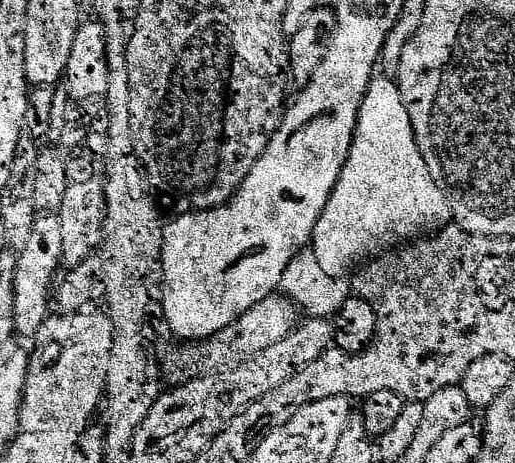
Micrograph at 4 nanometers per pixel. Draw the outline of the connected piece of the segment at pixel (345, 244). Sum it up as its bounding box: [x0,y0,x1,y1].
[312,75,455,275]

